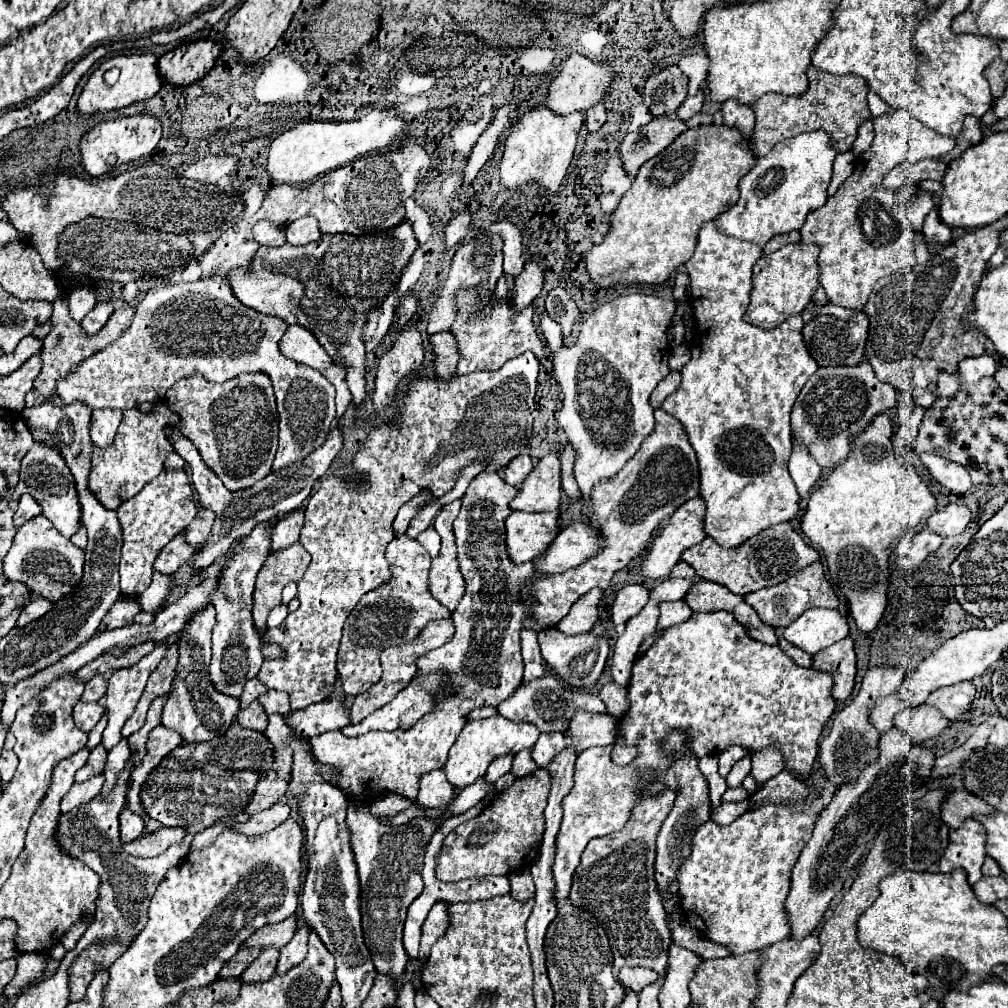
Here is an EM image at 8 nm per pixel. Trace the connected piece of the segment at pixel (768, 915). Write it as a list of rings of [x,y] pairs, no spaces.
[[[822,778],[820,790],[822,792],[818,800],[806,800],[804,804],[798,804],[794,808],[772,806],[772,804],[760,806],[760,808],[752,808],[744,812],[736,822],[728,826],[718,826],[716,822],[708,820],[696,830],[692,838],[694,842],[692,854],[678,870],[678,884],[680,884],[678,894],[682,898],[682,908],[692,928],[702,930],[702,934],[708,940],[728,946],[734,956],[770,946],[790,936],[792,928],[788,926],[788,912],[784,908],[784,902],[790,892],[792,868],[802,848],[808,844],[812,836],[818,812],[824,806],[828,806],[828,802],[832,800],[834,786],[830,786],[828,780]]]

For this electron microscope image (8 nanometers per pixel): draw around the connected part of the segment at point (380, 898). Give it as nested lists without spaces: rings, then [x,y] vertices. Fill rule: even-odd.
[[[484,780],[474,782],[472,786],[466,786],[456,802],[452,802],[440,818],[424,818],[418,816],[412,822],[404,826],[390,826],[382,824],[378,818],[370,814],[370,806],[360,802],[350,802],[346,812],[346,824],[350,832],[350,844],[358,866],[358,878],[362,888],[362,928],[364,928],[364,940],[368,950],[372,952],[374,966],[378,974],[388,974],[394,978],[396,992],[400,992],[400,976],[408,970],[408,964],[412,964],[412,958],[404,952],[402,944],[402,932],[404,932],[404,916],[410,906],[410,902],[422,892],[422,866],[424,866],[424,848],[428,846],[432,834],[440,828],[440,824],[456,816],[460,812],[466,812],[474,808],[486,792]]]

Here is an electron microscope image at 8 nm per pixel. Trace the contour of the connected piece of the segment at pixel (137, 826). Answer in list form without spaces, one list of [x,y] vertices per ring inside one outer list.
[[[124,808],[120,812],[120,840],[122,840],[122,844],[128,844],[128,842],[140,838],[142,830],[144,830],[144,820],[140,816],[136,816],[132,810]]]

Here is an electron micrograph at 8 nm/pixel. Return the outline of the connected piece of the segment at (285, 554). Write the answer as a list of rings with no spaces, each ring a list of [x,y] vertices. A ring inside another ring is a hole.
[[[302,544],[270,552],[264,566],[258,572],[256,590],[254,590],[254,620],[258,630],[264,630],[266,618],[272,608],[280,604],[280,594],[288,582],[298,582],[310,564],[310,554]]]

